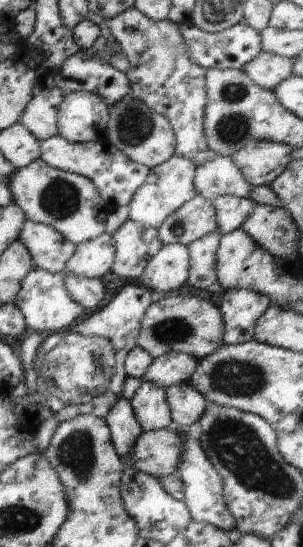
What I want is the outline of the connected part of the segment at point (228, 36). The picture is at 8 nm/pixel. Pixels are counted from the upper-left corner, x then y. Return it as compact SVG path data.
M190 19L177 25L190 49L191 59L206 70L209 68L241 70L246 63L262 52L260 32L243 22L215 33L195 27Z

